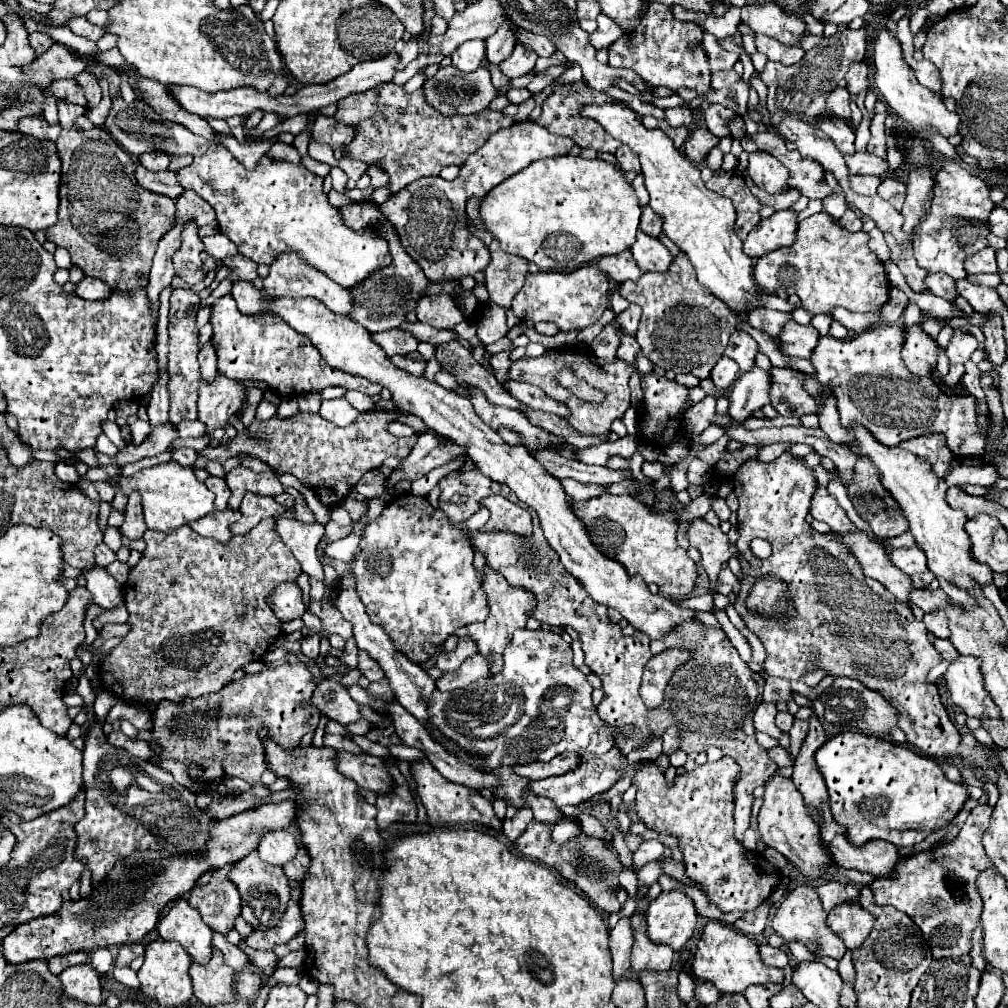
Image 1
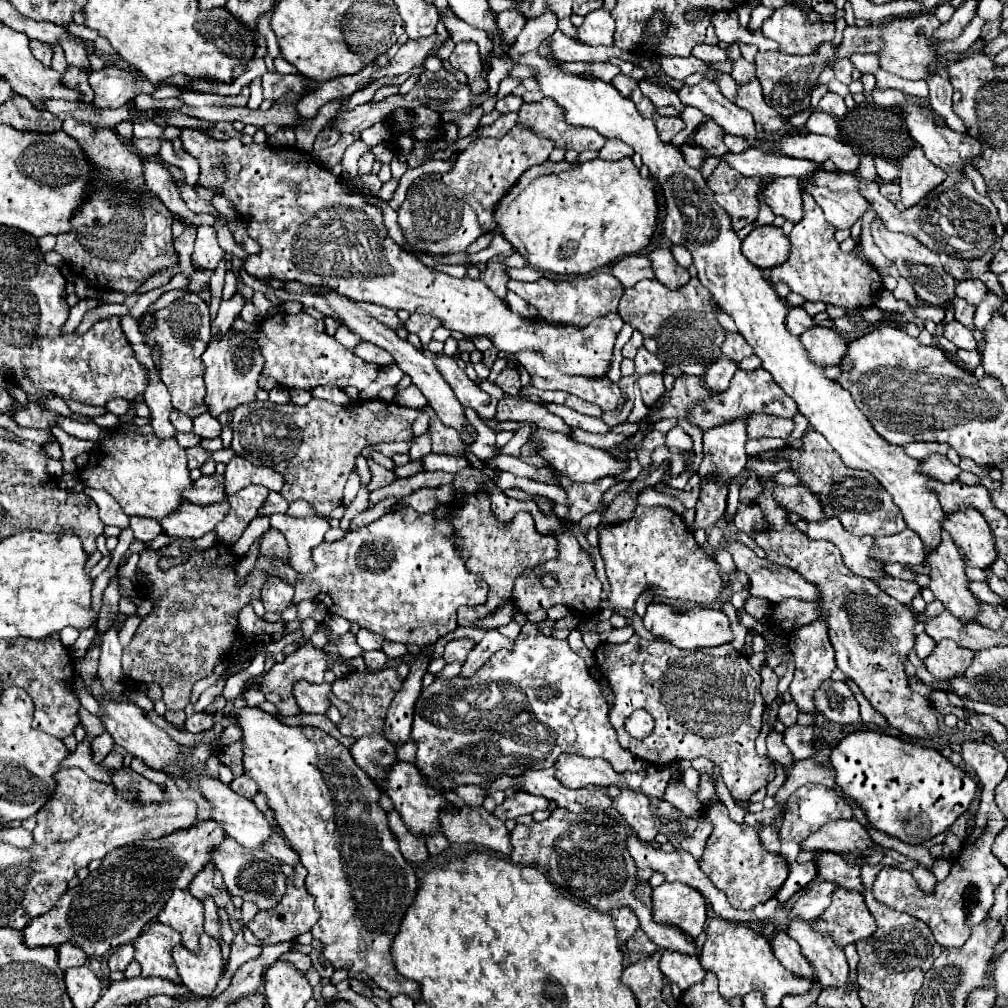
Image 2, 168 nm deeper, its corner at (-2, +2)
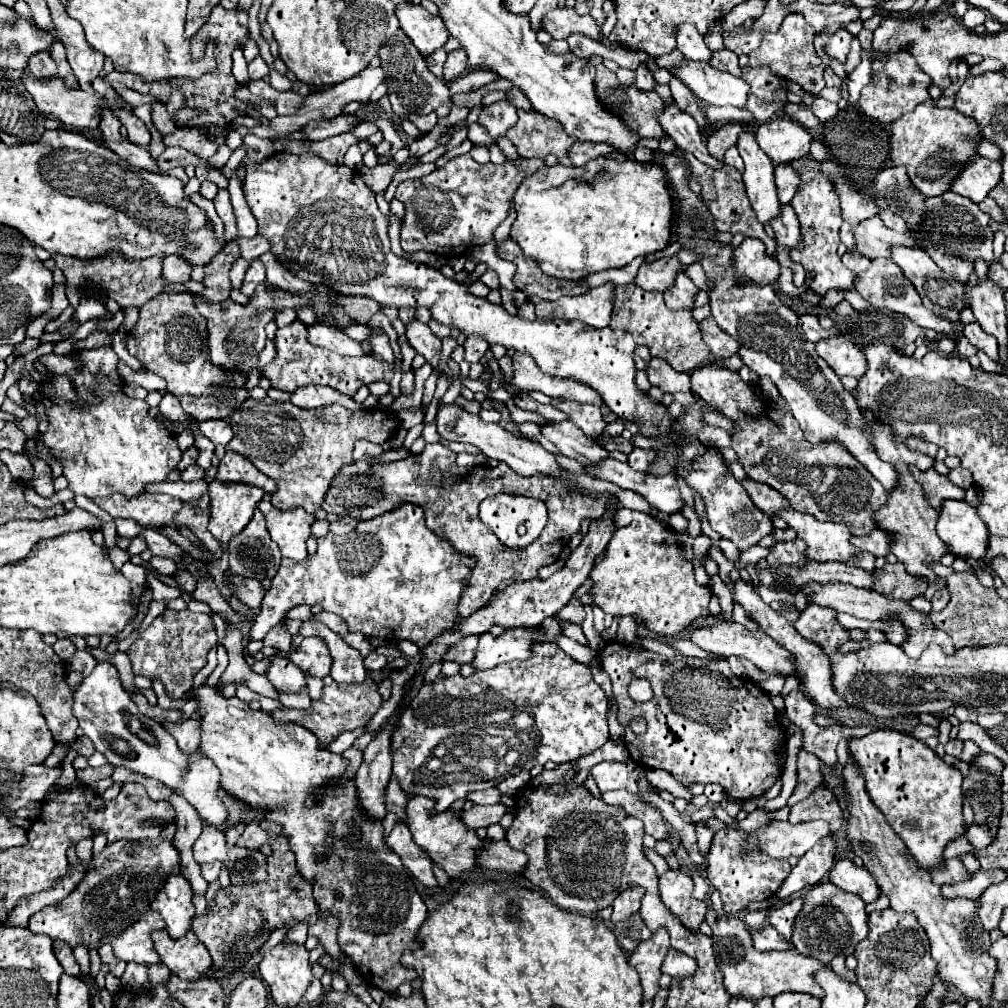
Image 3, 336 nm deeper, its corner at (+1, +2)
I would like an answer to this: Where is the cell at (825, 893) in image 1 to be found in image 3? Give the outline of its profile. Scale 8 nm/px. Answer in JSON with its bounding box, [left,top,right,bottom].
[769,897,803,939]

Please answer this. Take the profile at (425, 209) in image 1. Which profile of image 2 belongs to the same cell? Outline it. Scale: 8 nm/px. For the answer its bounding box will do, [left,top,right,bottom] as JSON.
[398,127,552,253]

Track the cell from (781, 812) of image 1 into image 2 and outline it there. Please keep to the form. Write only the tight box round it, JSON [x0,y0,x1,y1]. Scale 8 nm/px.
[816,853,864,893]

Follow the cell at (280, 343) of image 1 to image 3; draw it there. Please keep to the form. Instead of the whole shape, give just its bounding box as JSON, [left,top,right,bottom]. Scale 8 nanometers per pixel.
[265,319,383,395]

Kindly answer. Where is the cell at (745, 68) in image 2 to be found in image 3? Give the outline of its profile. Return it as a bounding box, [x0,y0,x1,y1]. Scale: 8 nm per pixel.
[709,49,741,75]

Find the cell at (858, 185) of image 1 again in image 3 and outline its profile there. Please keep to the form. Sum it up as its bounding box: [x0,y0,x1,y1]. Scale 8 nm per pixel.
[775,163,801,203]

